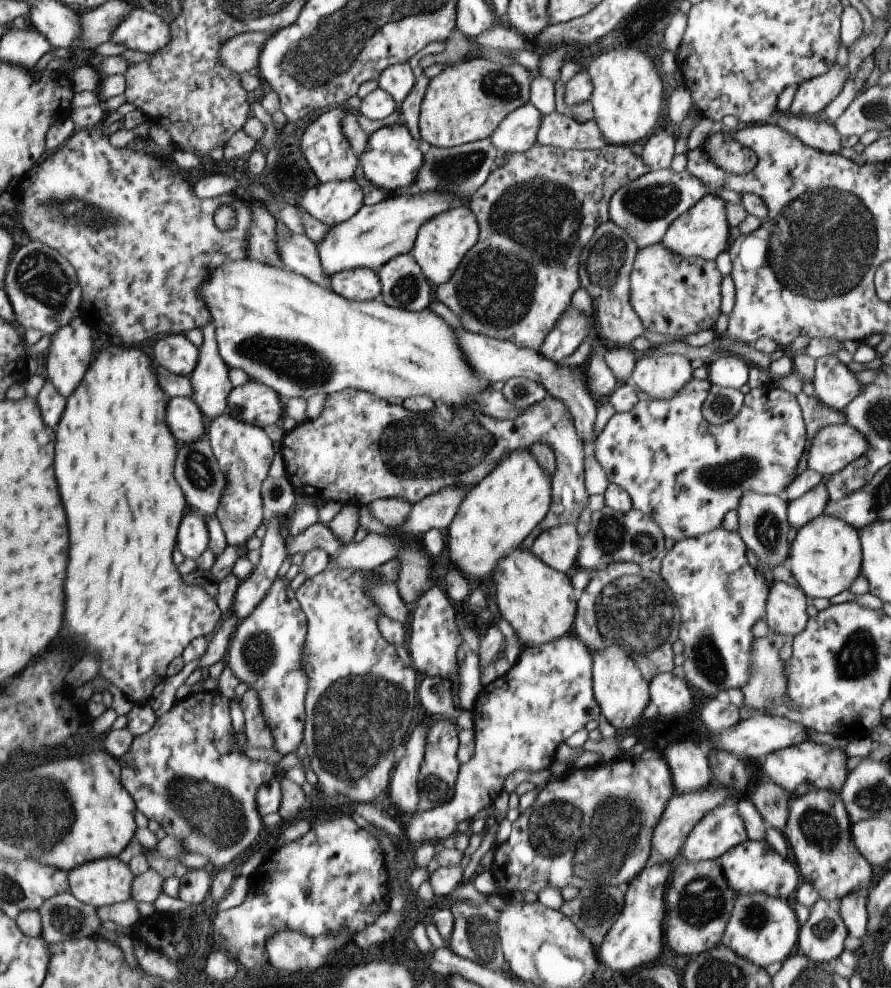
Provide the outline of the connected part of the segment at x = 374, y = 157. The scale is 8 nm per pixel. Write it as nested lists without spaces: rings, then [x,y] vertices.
[[[394,123],[370,134],[366,150],[359,158],[359,164],[369,184],[378,189],[384,188],[388,192],[396,192],[396,190],[410,188],[414,180],[418,178],[418,170],[422,168],[422,162],[424,162],[424,149],[425,145],[422,140],[410,134],[406,124]]]

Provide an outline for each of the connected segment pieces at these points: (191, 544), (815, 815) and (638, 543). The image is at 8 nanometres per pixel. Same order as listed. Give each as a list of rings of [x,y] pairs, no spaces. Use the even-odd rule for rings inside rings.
[[[188,510],[188,514],[180,522],[178,530],[178,550],[184,558],[196,560],[209,545],[208,526],[205,518],[196,511]]]
[[[811,790],[802,796],[788,797],[788,824],[782,834],[787,839],[803,882],[810,883],[819,894],[820,899],[828,902],[839,902],[850,892],[866,890],[874,880],[874,867],[860,854],[852,840],[851,820],[844,801],[839,793],[831,790]]]
[[[606,505],[601,510],[592,512],[589,532],[578,538],[580,548],[576,560],[577,566],[590,572],[613,562],[636,562],[647,566],[651,560],[657,556],[663,558],[666,553],[664,549],[666,539],[662,528],[648,514],[642,514],[635,508],[631,508],[628,512],[618,512]]]

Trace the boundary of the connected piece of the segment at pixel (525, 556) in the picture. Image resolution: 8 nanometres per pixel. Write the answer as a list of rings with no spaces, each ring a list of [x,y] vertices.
[[[529,550],[510,551],[491,572],[501,617],[512,626],[523,647],[542,646],[572,633],[577,597],[566,573],[550,568]]]

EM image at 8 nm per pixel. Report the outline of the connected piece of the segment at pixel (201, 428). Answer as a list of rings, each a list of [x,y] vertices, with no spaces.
[[[172,397],[166,404],[166,424],[180,442],[196,442],[207,434],[208,422],[191,398]]]

